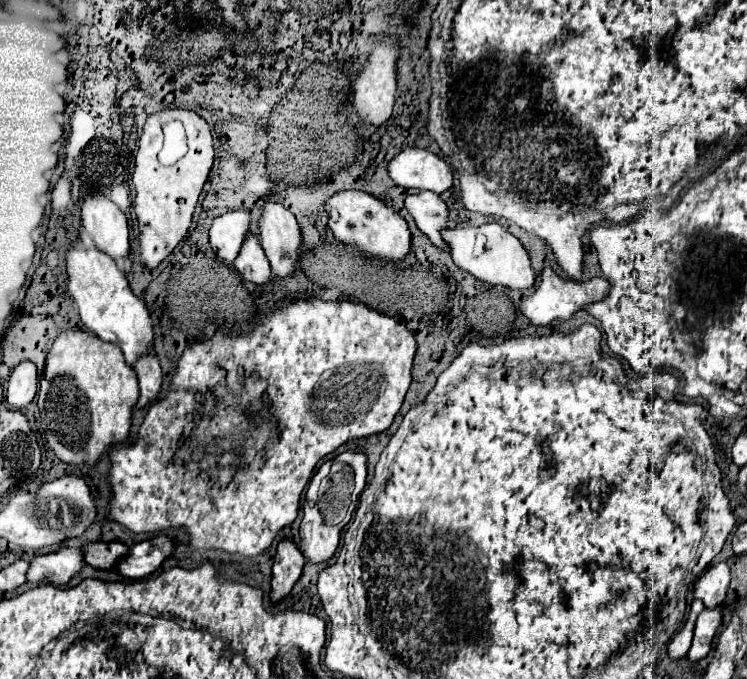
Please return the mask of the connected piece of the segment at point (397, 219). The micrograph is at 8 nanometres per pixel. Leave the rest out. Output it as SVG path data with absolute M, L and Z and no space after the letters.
M341 191L327 201L327 211L337 211L337 217L329 217L329 227L337 239L347 245L357 245L371 257L379 257L385 261L401 261L411 251L411 233L407 229L405 219L391 211L383 201L375 199L363 191Z

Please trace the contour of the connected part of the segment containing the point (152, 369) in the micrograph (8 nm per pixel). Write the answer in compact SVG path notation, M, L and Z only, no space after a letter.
M149 353L147 357L141 357L135 363L135 371L139 377L139 401L137 401L137 409L147 407L151 401L155 401L161 393L161 383L163 383L163 375L161 375L161 367L159 367L159 359L155 357L155 353Z

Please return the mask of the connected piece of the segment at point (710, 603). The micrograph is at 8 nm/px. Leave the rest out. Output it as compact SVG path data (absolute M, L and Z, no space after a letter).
M717 563L709 571L701 575L701 579L695 581L693 593L697 599L705 603L705 607L717 607L727 597L731 583L731 569L727 563Z

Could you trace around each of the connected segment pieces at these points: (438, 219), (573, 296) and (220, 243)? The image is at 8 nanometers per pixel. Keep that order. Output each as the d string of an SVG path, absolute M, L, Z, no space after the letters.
M421 191L415 195L409 195L405 199L405 209L415 219L417 227L431 239L431 243L439 249L447 249L441 231L447 227L449 221L449 209L445 201L433 193L433 191Z
M551 267L543 269L541 275L541 285L537 287L537 291L533 295L529 295L521 305L521 313L533 323L533 325L549 325L551 321L567 321L571 319L577 311L581 311L583 307L595 303L595 301L603 301L607 297L607 293L611 291L611 283L607 279L591 279L591 281L571 281L571 279L563 279L559 277Z
M229 211L213 219L209 229L211 249L225 261L233 263L247 233L249 233L249 213L247 211Z

